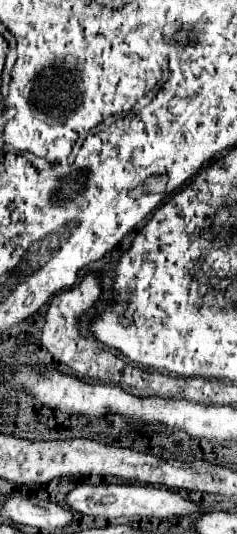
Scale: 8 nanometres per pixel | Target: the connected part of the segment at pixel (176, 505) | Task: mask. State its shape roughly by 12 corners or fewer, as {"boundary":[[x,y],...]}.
{"boundary":[[77,484],[73,512],[171,518],[197,506],[141,484]]}

